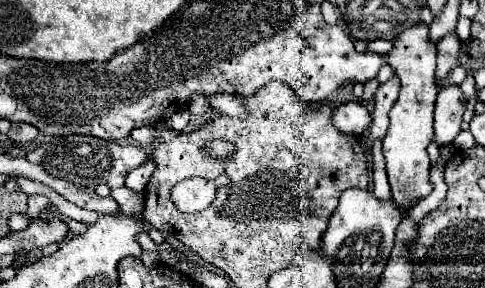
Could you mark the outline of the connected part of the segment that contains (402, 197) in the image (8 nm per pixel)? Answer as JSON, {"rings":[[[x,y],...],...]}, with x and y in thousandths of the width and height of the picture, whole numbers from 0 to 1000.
{"rings":[[[872,76],[827,111],[810,139],[810,174],[798,188],[798,222],[827,278],[827,319],[802,389],[806,438],[790,486],[790,542],[798,563],[798,611],[810,688],[835,729],[843,729],[893,667],[893,639],[885,625],[880,507],[893,486],[893,375],[901,340],[897,208],[901,167],[897,146],[889,146],[885,132],[885,90]]]}

